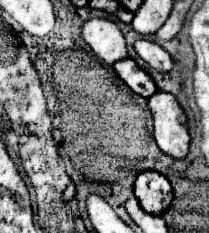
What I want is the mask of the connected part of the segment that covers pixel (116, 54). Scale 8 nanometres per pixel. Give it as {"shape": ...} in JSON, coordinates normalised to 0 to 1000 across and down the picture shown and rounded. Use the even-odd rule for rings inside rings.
{"shape":[[[431,77],[392,103],[392,163],[440,223],[507,275],[612,249],[603,172],[555,94],[517,77]]]}

